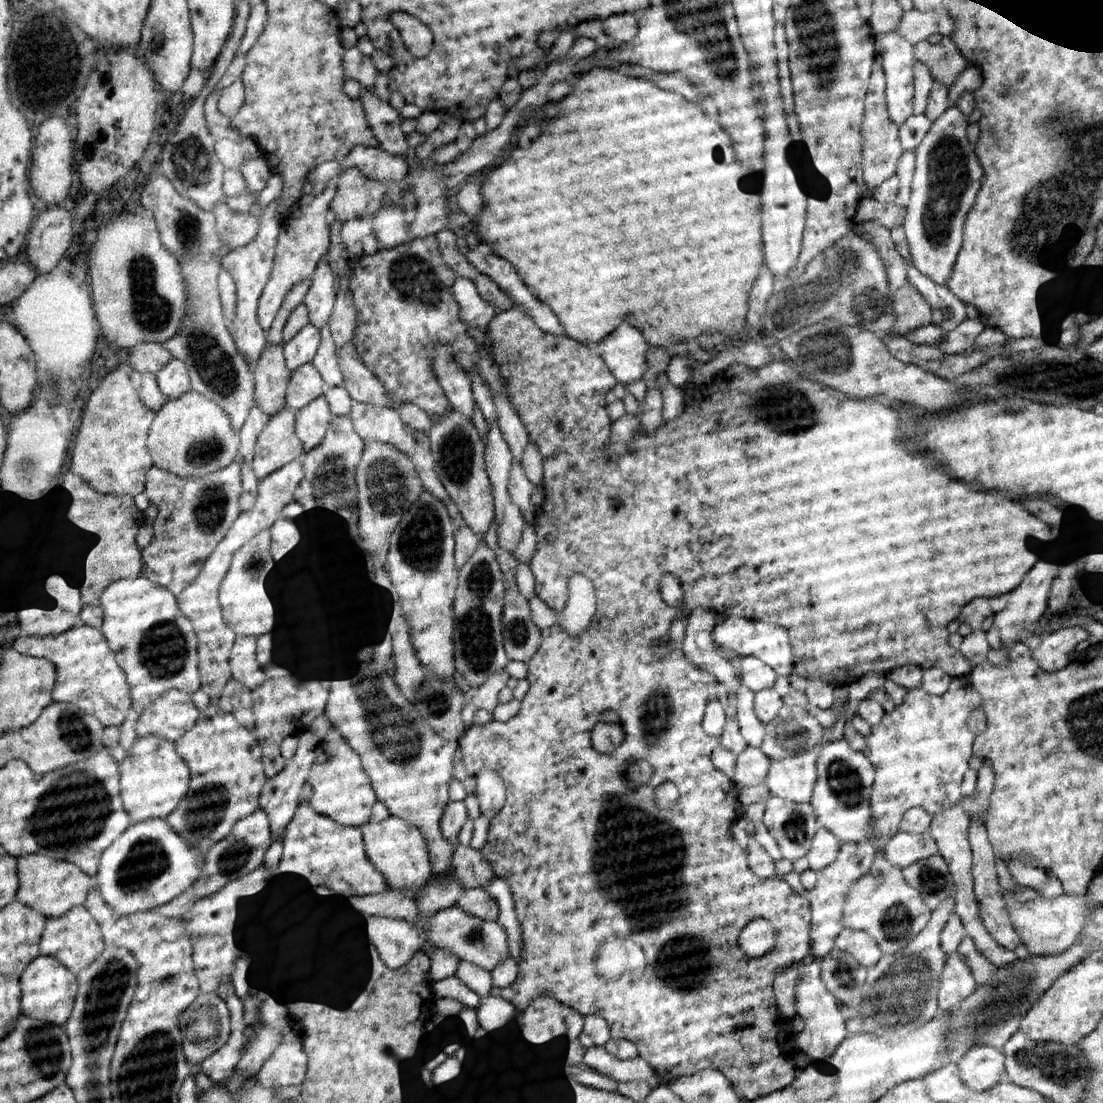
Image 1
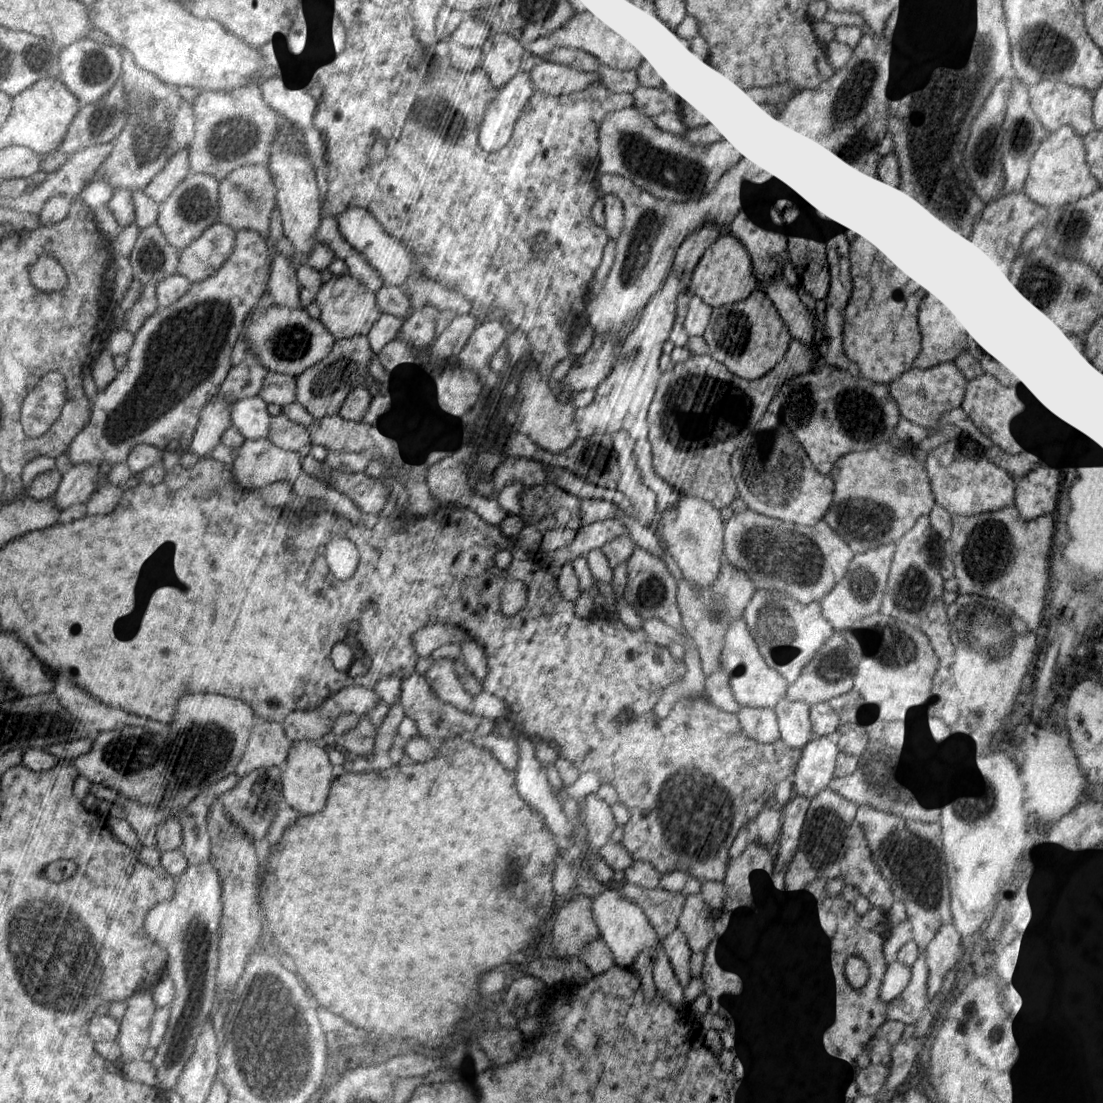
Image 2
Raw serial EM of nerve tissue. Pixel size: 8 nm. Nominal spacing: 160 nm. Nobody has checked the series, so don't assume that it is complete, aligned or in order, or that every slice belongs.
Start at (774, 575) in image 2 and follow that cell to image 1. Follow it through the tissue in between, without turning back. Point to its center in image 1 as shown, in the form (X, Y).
(289, 540)

